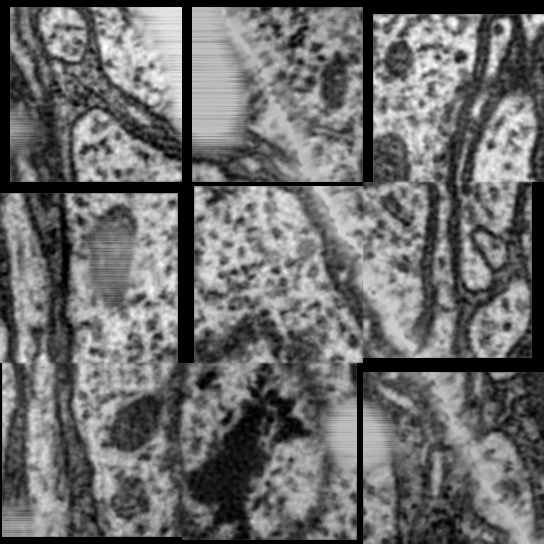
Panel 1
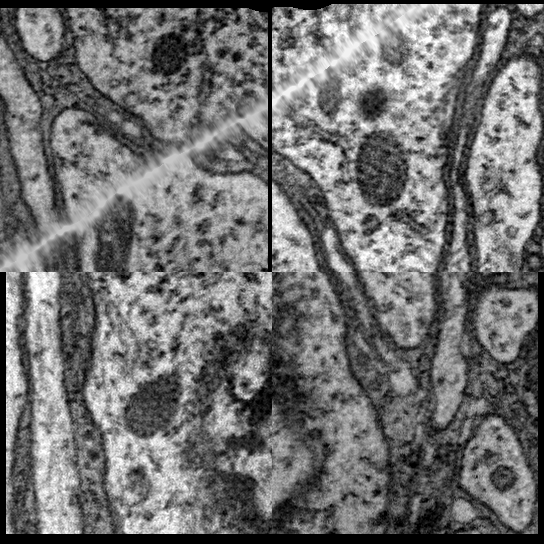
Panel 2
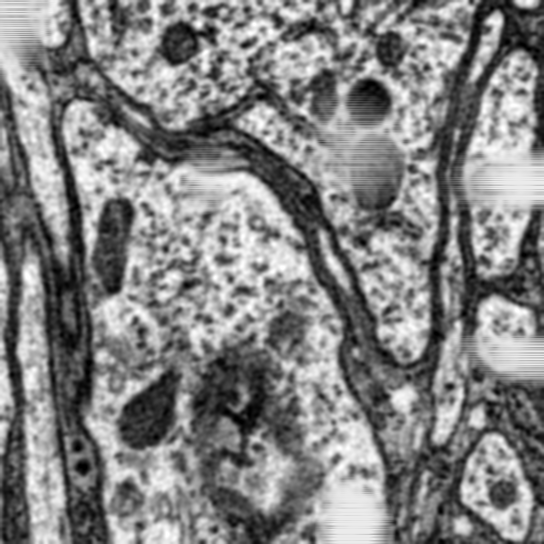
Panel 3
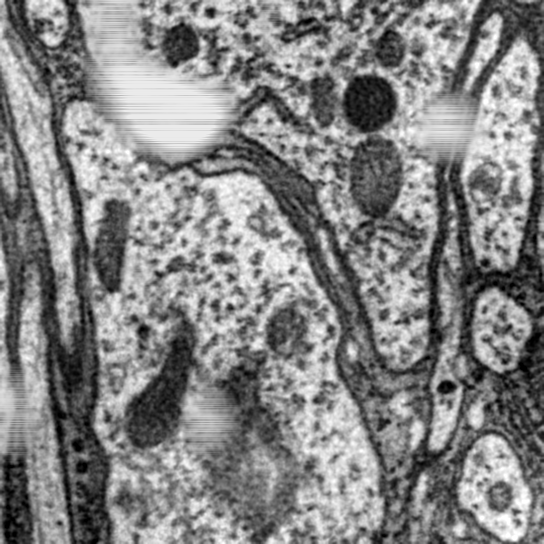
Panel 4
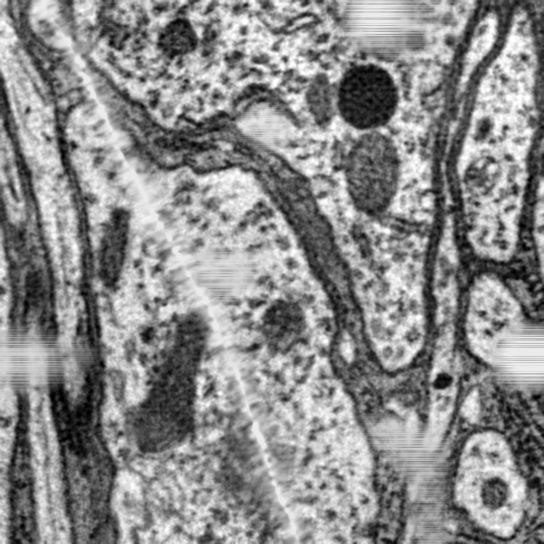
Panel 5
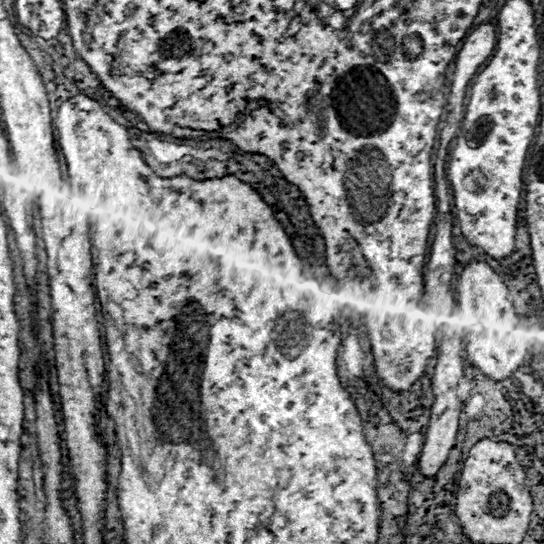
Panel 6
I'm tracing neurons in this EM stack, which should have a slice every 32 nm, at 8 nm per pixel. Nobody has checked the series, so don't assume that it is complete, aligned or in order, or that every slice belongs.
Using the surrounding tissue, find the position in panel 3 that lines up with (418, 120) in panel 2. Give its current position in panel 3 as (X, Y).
(413, 120)

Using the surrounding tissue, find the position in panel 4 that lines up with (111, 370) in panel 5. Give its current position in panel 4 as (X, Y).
(108, 364)

